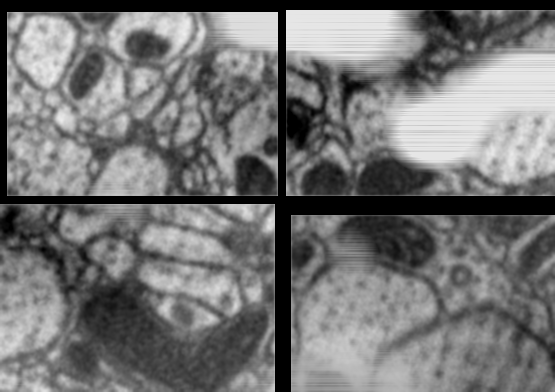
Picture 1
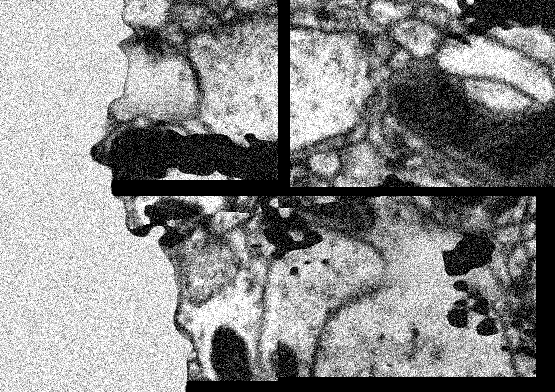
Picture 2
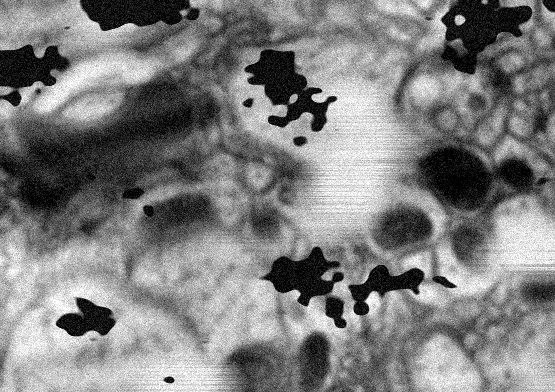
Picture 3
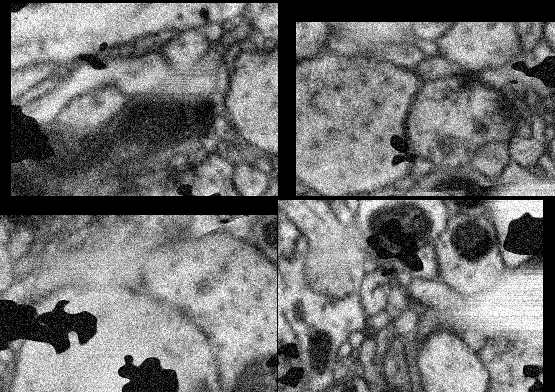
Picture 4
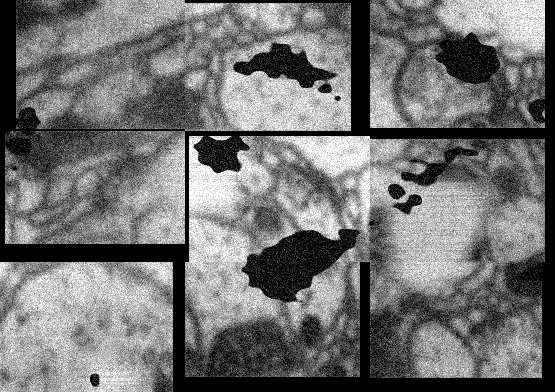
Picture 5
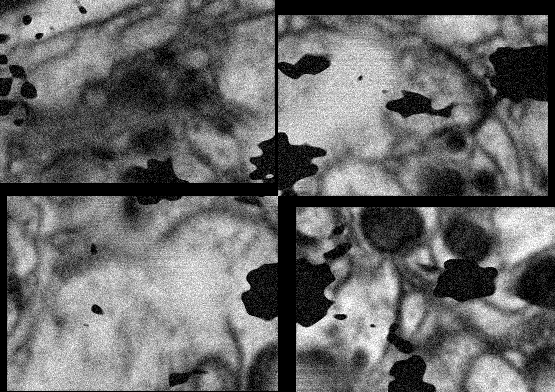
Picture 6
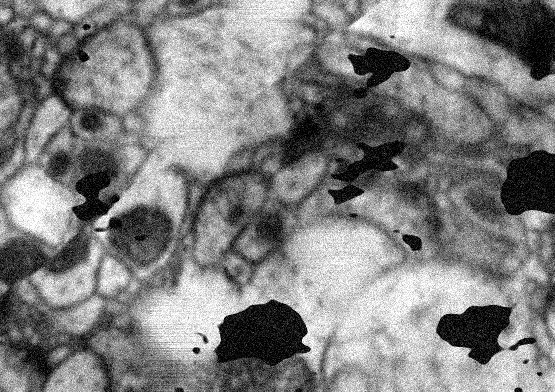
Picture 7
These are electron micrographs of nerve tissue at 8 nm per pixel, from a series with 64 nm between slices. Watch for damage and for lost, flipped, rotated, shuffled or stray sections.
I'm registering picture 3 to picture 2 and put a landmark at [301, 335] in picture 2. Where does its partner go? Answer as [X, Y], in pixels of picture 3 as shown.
[212, 347]

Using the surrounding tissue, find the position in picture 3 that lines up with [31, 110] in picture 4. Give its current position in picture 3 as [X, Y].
[35, 103]

